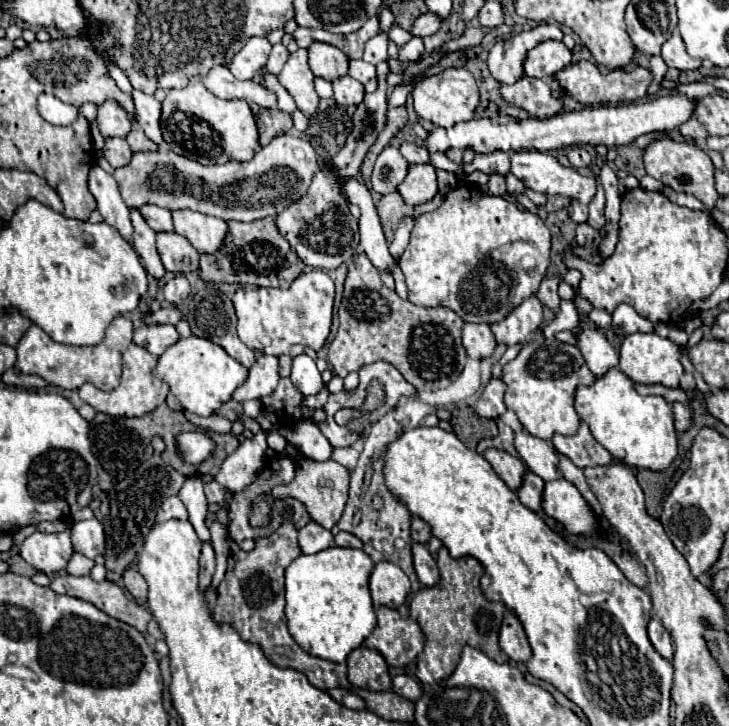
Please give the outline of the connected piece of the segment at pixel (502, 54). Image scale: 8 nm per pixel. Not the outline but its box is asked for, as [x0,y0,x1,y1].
[488,24,562,84]

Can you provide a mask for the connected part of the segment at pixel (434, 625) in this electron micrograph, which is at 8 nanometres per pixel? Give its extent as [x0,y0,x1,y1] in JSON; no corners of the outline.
[410,546,508,685]

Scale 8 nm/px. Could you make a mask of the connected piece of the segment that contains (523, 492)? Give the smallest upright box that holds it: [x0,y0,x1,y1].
[518,472,544,512]

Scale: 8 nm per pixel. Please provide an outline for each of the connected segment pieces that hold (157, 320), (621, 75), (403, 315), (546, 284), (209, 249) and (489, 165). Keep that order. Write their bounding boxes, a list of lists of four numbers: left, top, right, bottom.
[[146,306,184,324],[556,60,652,106],[328,254,466,392],[538,278,560,314],[172,210,228,254],[460,152,510,174]]

